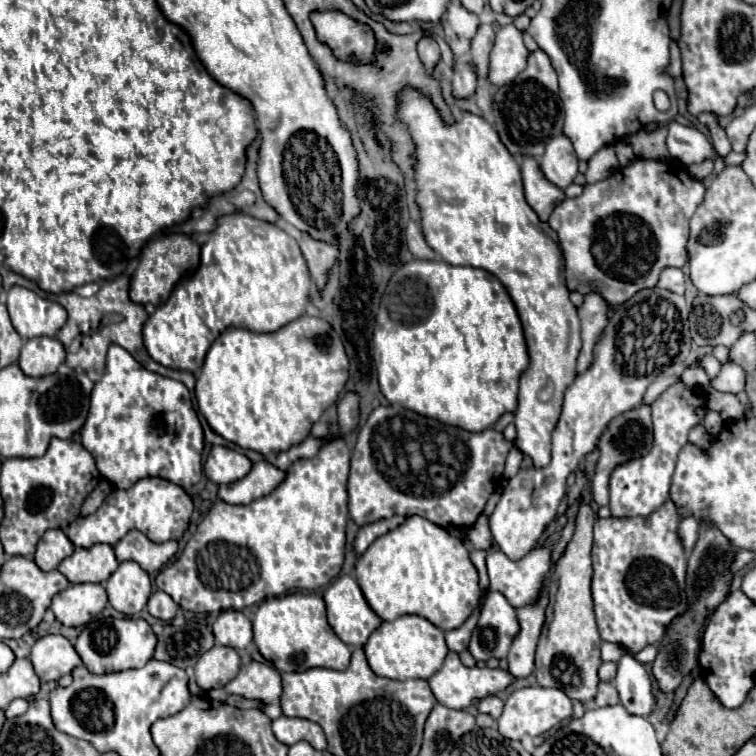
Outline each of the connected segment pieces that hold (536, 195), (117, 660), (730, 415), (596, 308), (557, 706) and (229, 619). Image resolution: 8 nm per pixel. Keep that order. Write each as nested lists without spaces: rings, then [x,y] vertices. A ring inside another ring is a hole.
[[[523,156],[521,172],[523,172],[527,202],[531,204],[531,208],[535,210],[540,220],[547,222],[554,206],[565,200],[563,190],[555,188],[555,184],[551,184],[543,176],[543,172],[533,156]],[[545,206],[549,206],[549,208],[547,209]]]
[[[95,618],[75,642],[75,650],[91,674],[119,672],[127,668],[143,668],[155,652],[155,632],[143,618]]]
[[[707,388],[707,406],[721,414],[723,420],[741,420],[745,416],[745,408],[737,400],[735,394],[719,392],[715,388]]]
[[[587,292],[583,304],[577,308],[579,320],[581,320],[581,340],[583,348],[577,360],[577,374],[583,374],[593,360],[593,346],[599,340],[599,334],[607,326],[607,314],[609,304],[599,296],[599,292]]]
[[[543,686],[519,688],[505,700],[505,710],[503,710],[501,718],[497,720],[499,722],[499,732],[509,740],[521,740],[523,734],[539,736],[539,734],[551,730],[555,724],[561,722],[557,710],[573,710],[571,708],[571,698],[563,690],[543,688]]]
[[[223,610],[213,624],[215,640],[229,648],[247,648],[253,640],[251,620],[239,610]]]

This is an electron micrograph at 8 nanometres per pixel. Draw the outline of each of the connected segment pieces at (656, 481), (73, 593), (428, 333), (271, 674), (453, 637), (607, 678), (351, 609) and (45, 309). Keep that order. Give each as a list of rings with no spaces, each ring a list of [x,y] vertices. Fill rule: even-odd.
[[[679,380],[671,384],[671,388],[667,388],[667,392],[663,392],[653,402],[653,426],[655,426],[653,448],[647,456],[621,464],[611,474],[611,500],[609,500],[611,516],[649,516],[669,500],[669,486],[677,464],[677,454],[687,444],[689,430],[703,420],[705,412],[707,406],[703,392],[689,388]]]
[[[71,584],[67,590],[53,596],[51,610],[65,626],[83,626],[107,604],[107,594],[101,584]]]
[[[411,260],[411,262],[403,264],[403,268],[399,268],[395,272],[395,276],[391,276],[391,280],[387,284],[387,290],[385,290],[385,294],[381,298],[381,306],[379,306],[377,318],[375,318],[370,354],[376,368],[381,392],[385,394],[385,398],[391,404],[401,404],[403,408],[409,408],[409,410],[419,412],[423,416],[431,416],[431,418],[435,418],[435,420],[439,420],[443,424],[465,428],[469,432],[487,430],[505,412],[515,412],[515,408],[517,408],[519,376],[529,366],[529,356],[527,356],[527,346],[525,346],[525,338],[523,338],[523,328],[521,328],[519,316],[517,316],[517,310],[515,310],[507,290],[503,288],[503,284],[493,274],[489,274],[487,270],[473,268],[473,266],[453,266],[453,264],[447,264],[443,260]]]
[[[251,660],[249,664],[243,664],[239,674],[235,676],[235,680],[231,680],[231,684],[208,692],[211,700],[220,702],[225,702],[230,694],[239,694],[243,698],[261,700],[265,704],[263,712],[271,720],[281,716],[281,708],[279,708],[281,674],[263,662]]]
[[[475,608],[475,612],[459,628],[445,632],[445,642],[447,642],[449,650],[453,650],[453,652],[467,650],[469,640],[471,640],[471,632],[477,626],[477,618],[479,618],[479,608]]]
[[[605,662],[605,664],[601,664],[601,668],[599,668],[599,678],[601,678],[603,682],[613,682],[615,674],[617,674],[617,664],[615,664],[615,662]]]
[[[347,574],[335,578],[323,598],[331,628],[349,646],[365,646],[369,634],[383,622],[367,604],[355,578]]]
[[[13,286],[7,292],[7,310],[23,340],[35,336],[55,336],[67,320],[67,312],[61,304],[41,298],[23,286]]]

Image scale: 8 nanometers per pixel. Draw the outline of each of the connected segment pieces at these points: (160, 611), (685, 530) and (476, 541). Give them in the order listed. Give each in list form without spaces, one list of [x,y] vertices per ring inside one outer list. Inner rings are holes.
[[[157,590],[155,594],[149,596],[149,602],[147,602],[147,610],[151,616],[155,618],[161,618],[161,620],[173,620],[175,614],[177,614],[177,604],[171,600],[171,596],[167,596],[165,592]]]
[[[693,516],[681,518],[681,522],[679,522],[679,540],[683,540],[683,548],[685,548],[687,556],[691,554],[695,542],[697,542],[697,530],[699,530],[699,522]]]
[[[481,514],[479,520],[475,520],[475,524],[467,530],[467,540],[471,550],[489,550],[493,546],[489,518],[485,514]]]

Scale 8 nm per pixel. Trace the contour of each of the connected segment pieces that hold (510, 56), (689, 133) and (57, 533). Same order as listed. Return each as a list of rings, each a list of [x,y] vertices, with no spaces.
[[[513,24],[499,26],[495,46],[489,56],[489,82],[503,86],[511,82],[527,66],[527,48],[521,38],[521,30]]]
[[[679,122],[669,124],[667,148],[671,158],[681,162],[683,166],[703,162],[705,158],[717,158],[711,140],[703,132],[699,132],[693,126],[683,126]]]
[[[59,528],[47,530],[37,544],[35,564],[45,572],[55,570],[63,558],[73,554],[73,550],[75,550],[75,546],[71,544],[71,540],[67,538],[67,534],[63,530],[59,530]]]

